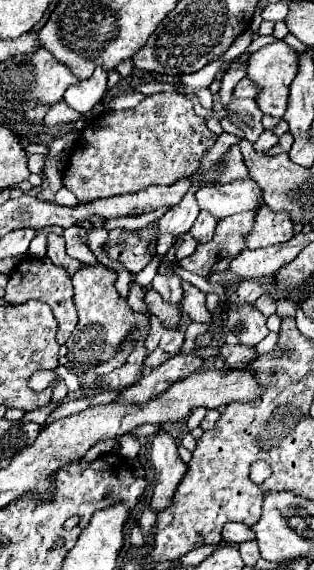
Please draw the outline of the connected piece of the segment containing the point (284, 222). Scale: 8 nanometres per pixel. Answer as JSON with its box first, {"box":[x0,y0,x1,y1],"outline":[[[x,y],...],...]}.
{"box":[248,205,294,249],"outline":[[[266,205],[258,209],[252,233],[248,235],[248,249],[278,245],[294,237],[294,223],[288,213],[270,211]]]}

